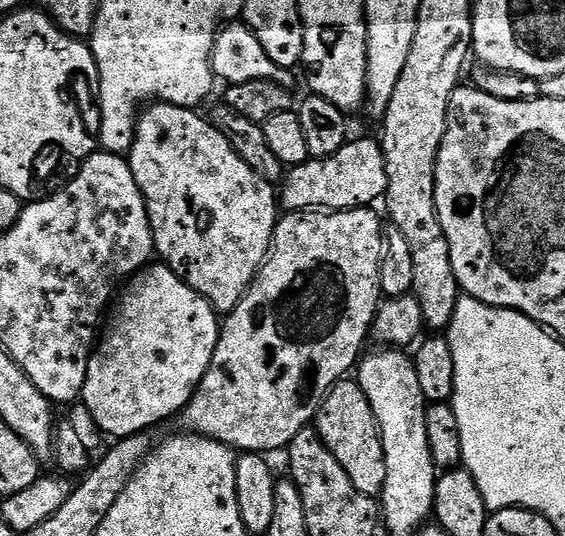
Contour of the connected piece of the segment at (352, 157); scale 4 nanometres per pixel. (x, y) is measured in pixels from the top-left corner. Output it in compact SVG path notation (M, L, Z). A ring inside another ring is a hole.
M356 138L329 158L313 158L301 166L291 167L284 175L278 202L288 212L335 212L371 207L388 192L386 160L379 141ZM284 189L284 191L282 190Z

